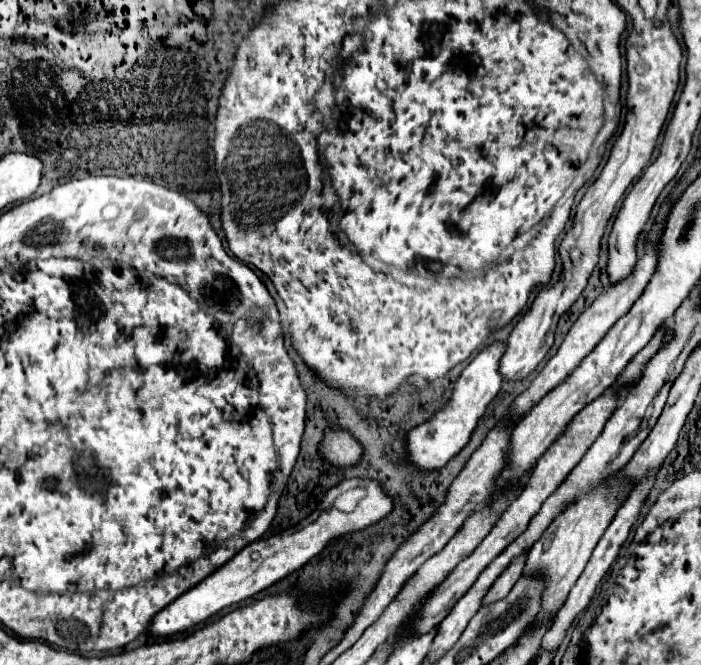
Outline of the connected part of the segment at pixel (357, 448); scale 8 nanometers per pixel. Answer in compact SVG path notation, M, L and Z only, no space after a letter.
M330 426L320 442L320 454L330 464L346 468L360 460L362 444L348 430L342 430L340 426Z

